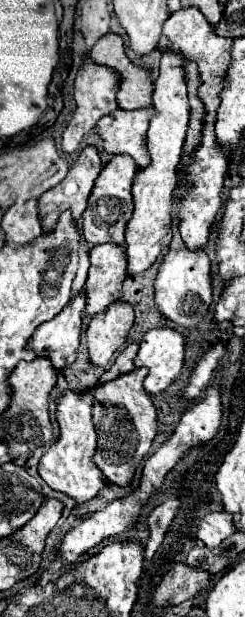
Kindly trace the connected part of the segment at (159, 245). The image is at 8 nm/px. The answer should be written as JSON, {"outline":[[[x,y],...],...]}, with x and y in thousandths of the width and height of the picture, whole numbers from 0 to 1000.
{"outline":[[[673,84],[657,94],[649,126],[633,130],[624,149],[624,175],[641,185],[616,191],[616,204],[600,214],[600,237],[616,246],[616,266],[576,272],[543,292],[543,327],[551,344],[510,370],[510,395],[518,395],[518,441],[559,447],[624,431],[649,408],[690,399],[698,379],[698,344],[706,344],[706,311],[722,305],[722,266],[739,256],[739,240],[755,230],[763,204],[771,204],[771,165],[763,165],[763,139],[747,126],[739,88]]]}

